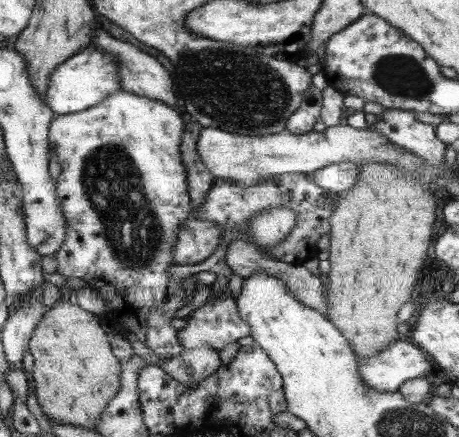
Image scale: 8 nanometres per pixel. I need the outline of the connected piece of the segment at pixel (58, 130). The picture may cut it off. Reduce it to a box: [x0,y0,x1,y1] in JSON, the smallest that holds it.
[48,90,199,359]

